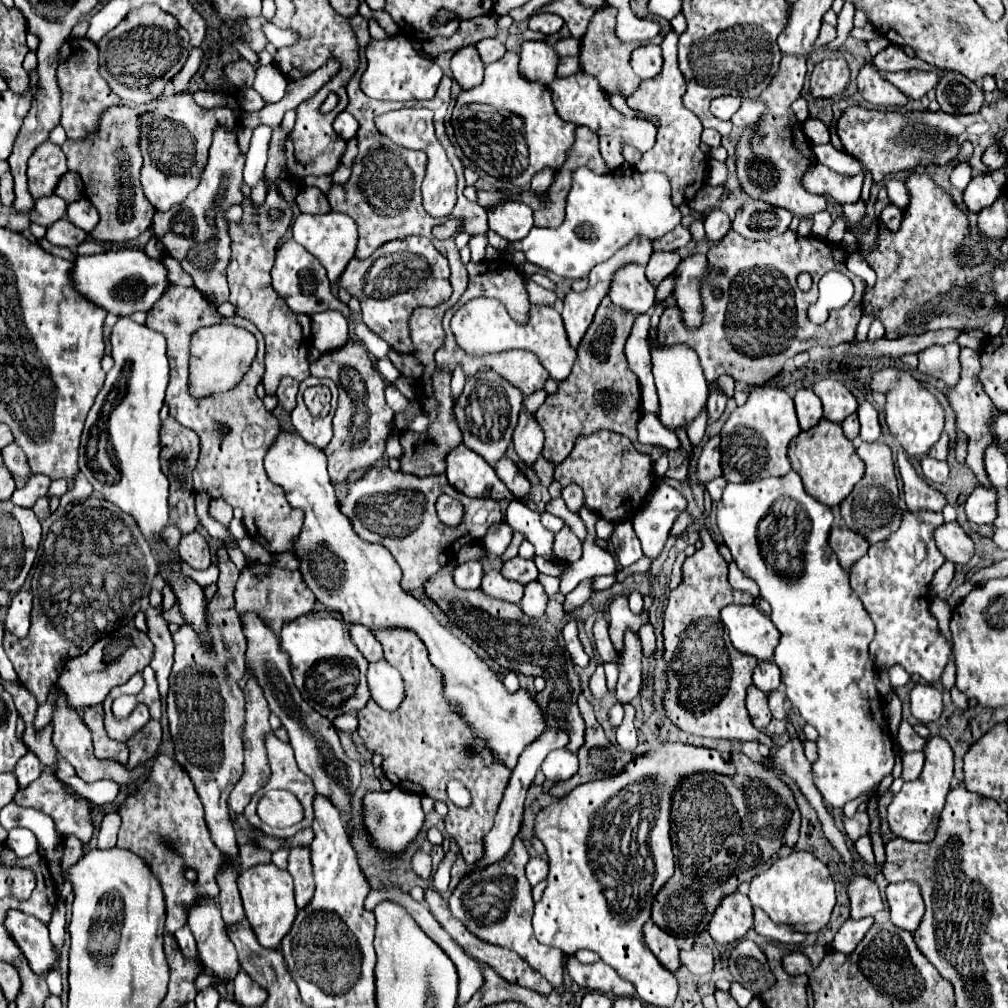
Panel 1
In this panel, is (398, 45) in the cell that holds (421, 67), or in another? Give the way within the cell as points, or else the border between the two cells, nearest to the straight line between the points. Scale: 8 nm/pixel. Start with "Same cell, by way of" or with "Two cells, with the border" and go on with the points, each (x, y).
Same cell, by way of (407, 62)

